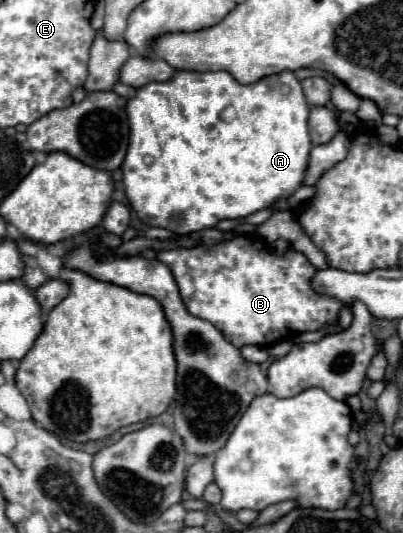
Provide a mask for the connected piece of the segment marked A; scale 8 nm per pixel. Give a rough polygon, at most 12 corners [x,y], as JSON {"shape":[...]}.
{"shape":[[176,71],[126,103],[124,191],[174,235],[302,185],[292,71]]}

